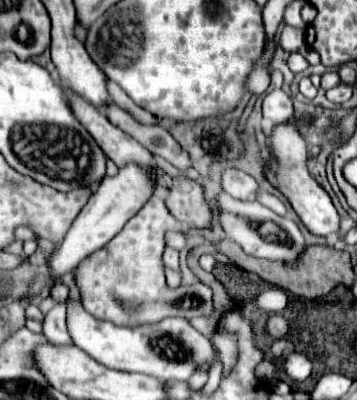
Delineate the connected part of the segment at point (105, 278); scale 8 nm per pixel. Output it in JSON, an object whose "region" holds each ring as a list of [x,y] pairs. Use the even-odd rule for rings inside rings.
{"region":[[[151,196],[149,204],[133,216],[125,228],[107,246],[87,256],[79,268],[75,268],[75,284],[81,294],[81,304],[99,320],[109,320],[119,326],[141,326],[159,322],[167,316],[201,316],[205,308],[211,308],[211,288],[205,284],[169,288],[163,272],[163,248],[165,232],[183,232],[183,224],[169,216],[169,210],[161,196]],[[189,294],[189,306],[177,306]]]}

